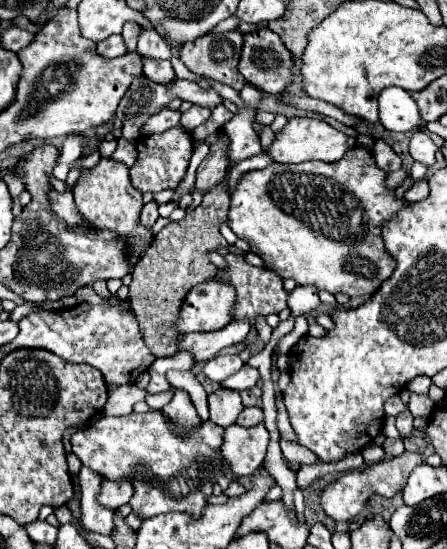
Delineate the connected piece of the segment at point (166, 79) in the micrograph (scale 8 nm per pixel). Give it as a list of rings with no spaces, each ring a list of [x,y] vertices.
[[[144,60],[144,74],[160,84],[170,84],[176,78],[170,60]]]

